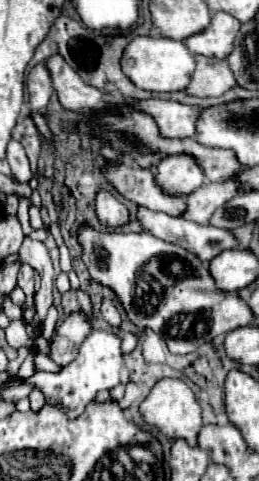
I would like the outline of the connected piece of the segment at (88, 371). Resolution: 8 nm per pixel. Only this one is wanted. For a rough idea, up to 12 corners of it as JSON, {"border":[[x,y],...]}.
{"border":[[93,330],[59,374],[29,378],[47,404],[79,416],[121,382],[121,336]]}

